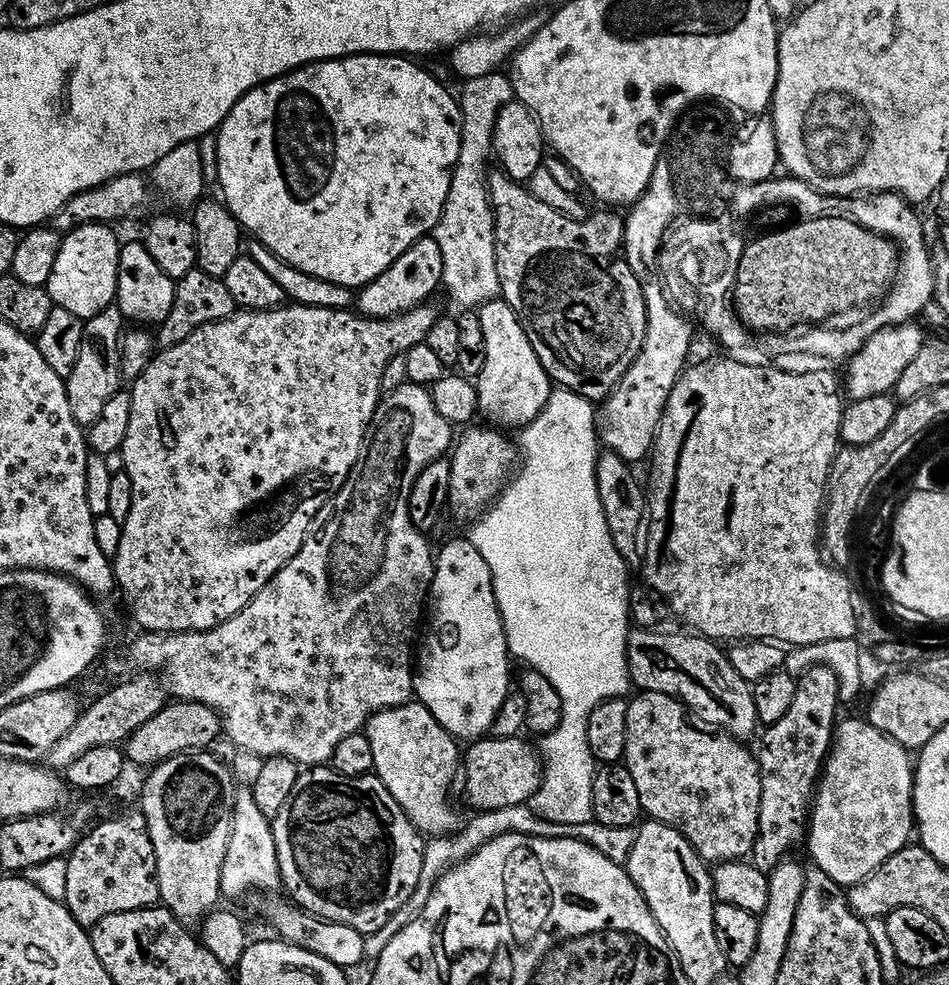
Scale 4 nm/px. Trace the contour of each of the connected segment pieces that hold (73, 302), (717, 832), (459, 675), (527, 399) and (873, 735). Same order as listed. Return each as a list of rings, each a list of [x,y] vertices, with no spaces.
[[[81,223],[60,241],[52,273],[46,285],[47,296],[61,312],[69,312],[77,321],[96,319],[107,308],[113,307],[120,277],[119,240],[107,223]]]
[[[643,692],[640,700],[628,704],[626,730],[628,741],[624,747],[626,771],[638,786],[641,809],[649,817],[671,824],[688,839],[690,846],[705,862],[744,860],[753,855],[756,841],[762,835],[760,799],[762,778],[759,759],[733,735],[718,730],[707,719],[692,719],[680,713],[670,700]]]
[[[456,540],[438,552],[435,561],[436,573],[432,576],[430,593],[430,620],[432,629],[428,632],[428,649],[418,656],[418,671],[414,676],[414,696],[424,705],[445,732],[456,737],[457,741],[476,740],[479,736],[488,736],[494,722],[513,691],[512,664],[508,635],[504,632],[504,623],[500,611],[496,608],[496,598],[492,587],[492,575],[478,550],[471,542],[464,544]]]
[[[507,302],[485,304],[483,308],[479,309],[478,315],[482,334],[486,338],[486,362],[478,377],[479,415],[481,417],[484,415],[492,423],[489,425],[500,430],[516,427],[519,429],[521,426],[530,425],[538,418],[538,414],[544,412],[544,407],[550,402],[554,391],[554,381],[544,366],[541,353],[536,353],[535,346],[528,341],[529,333],[522,323],[521,317]]]
[[[868,708],[865,709],[864,718],[860,720],[848,720],[846,722],[841,721],[837,725],[837,730],[834,734],[834,743],[830,750],[829,757],[826,761],[824,773],[820,782],[818,790],[818,799],[814,804],[814,811],[811,813],[810,821],[812,820],[812,856],[815,867],[820,868],[829,876],[835,884],[841,886],[851,886],[853,884],[861,884],[863,880],[868,879],[870,876],[877,875],[881,871],[880,868],[887,860],[892,860],[904,847],[908,844],[908,839],[913,839],[914,836],[914,809],[912,807],[912,789],[914,787],[914,760],[910,757],[909,749],[904,748],[896,740],[890,739],[889,736],[884,736],[877,729],[880,724],[877,724],[875,728],[873,725],[876,720],[871,720],[872,712]]]

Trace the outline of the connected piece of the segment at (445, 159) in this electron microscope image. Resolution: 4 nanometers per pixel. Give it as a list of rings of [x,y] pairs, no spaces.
[[[346,56],[342,60],[326,60],[319,64],[313,64],[306,68],[298,68],[295,72],[289,72],[287,76],[280,76],[276,80],[271,80],[268,84],[262,84],[259,88],[255,88],[252,92],[247,92],[242,99],[237,102],[230,110],[230,114],[224,119],[218,131],[215,133],[216,140],[216,176],[220,179],[220,192],[223,203],[227,205],[229,211],[235,216],[238,224],[245,233],[253,232],[259,243],[267,246],[269,250],[276,255],[279,260],[286,262],[290,266],[294,266],[298,270],[302,270],[306,274],[310,274],[319,280],[325,280],[331,284],[336,284],[340,288],[349,290],[363,290],[378,279],[382,274],[386,274],[386,270],[390,270],[390,266],[394,266],[394,262],[398,262],[398,258],[402,258],[402,254],[406,254],[410,249],[422,239],[425,239],[439,224],[444,207],[446,206],[446,198],[450,194],[450,186],[452,185],[452,174],[456,170],[456,164],[460,161],[460,146],[462,143],[462,128],[458,123],[458,104],[452,101],[452,96],[427,72],[424,68],[419,68],[419,63],[413,62],[408,58],[398,56]]]

